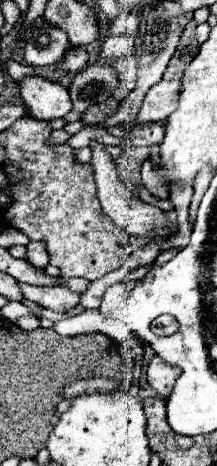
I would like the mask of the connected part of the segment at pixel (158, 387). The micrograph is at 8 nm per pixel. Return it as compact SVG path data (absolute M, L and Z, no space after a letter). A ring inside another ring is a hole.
M154 355L154 359L148 365L148 383L164 399L168 399L172 393L174 381L178 379L178 373L180 373L178 367L172 367L166 361L162 361L158 355Z

